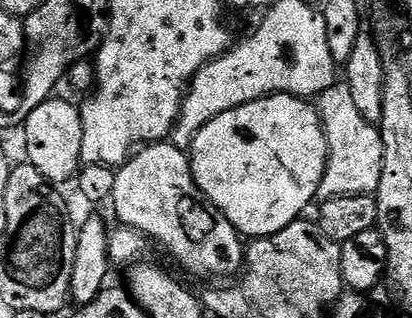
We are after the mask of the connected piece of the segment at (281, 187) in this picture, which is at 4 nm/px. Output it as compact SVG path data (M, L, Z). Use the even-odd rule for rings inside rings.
M272 93L268 97L251 101L242 107L234 107L234 111L226 111L214 119L210 119L210 123L206 123L206 127L202 127L202 131L198 131L198 135L192 140L190 160L196 186L200 188L200 192L203 193L208 204L212 205L218 211L222 211L222 215L226 215L226 219L230 219L233 227L245 238L269 237L278 231L282 231L282 227L301 220L303 213L300 212L312 200L313 202L317 200L320 192L320 184L322 183L322 175L326 171L326 163L328 162L328 140L324 134L324 125L320 121L317 106L311 100L303 97L291 97L288 93Z

